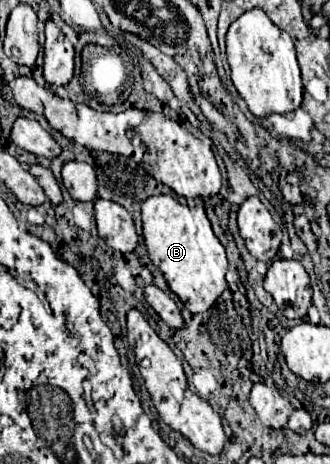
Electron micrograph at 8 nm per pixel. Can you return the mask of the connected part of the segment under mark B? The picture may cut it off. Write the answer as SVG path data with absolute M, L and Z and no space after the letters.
M151 196L143 202L143 238L151 262L163 272L167 286L179 296L191 314L207 312L227 288L225 248L213 234L207 214L201 206L189 208L171 196Z

